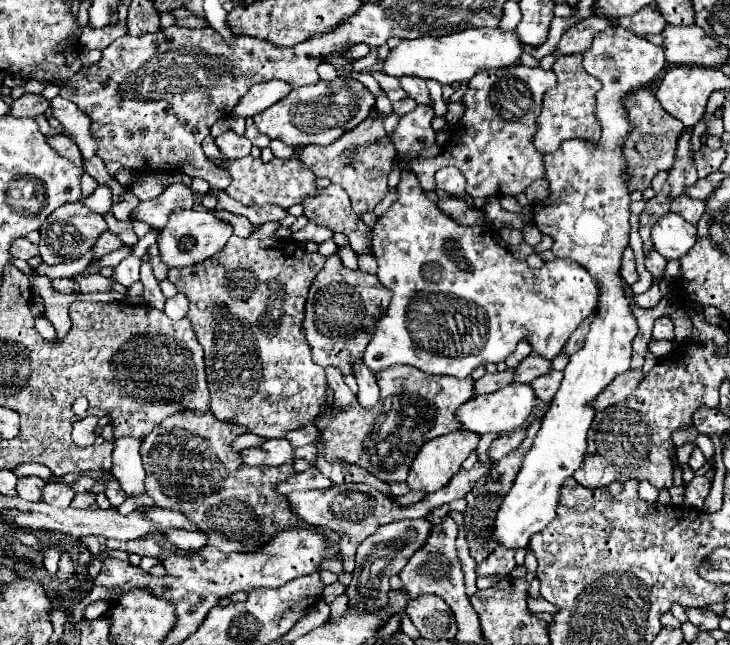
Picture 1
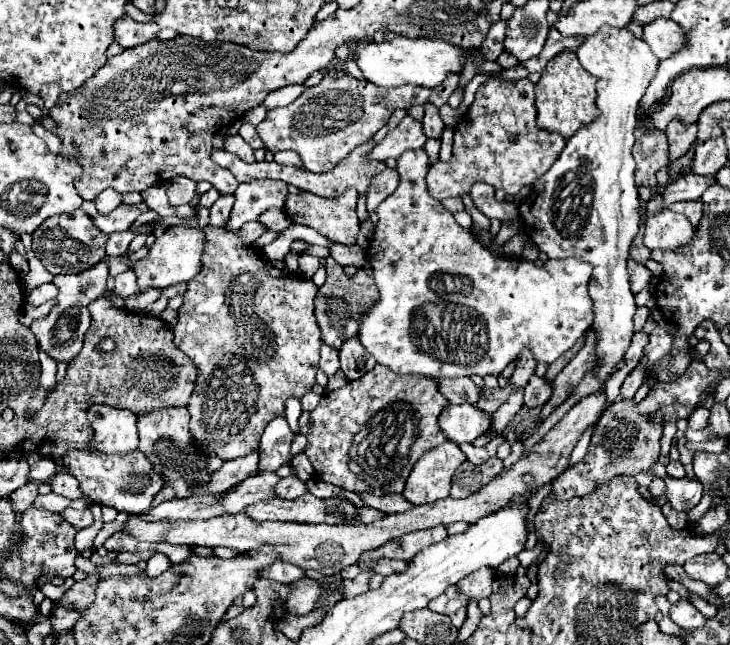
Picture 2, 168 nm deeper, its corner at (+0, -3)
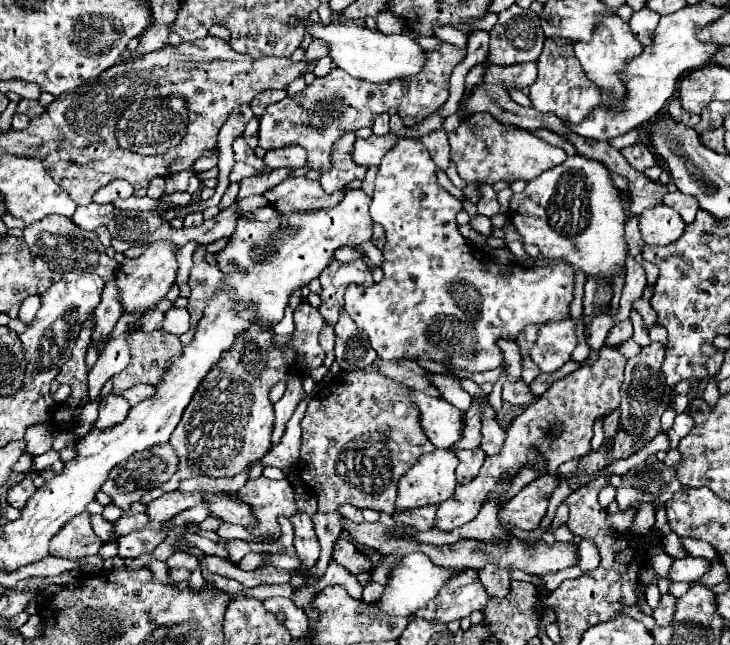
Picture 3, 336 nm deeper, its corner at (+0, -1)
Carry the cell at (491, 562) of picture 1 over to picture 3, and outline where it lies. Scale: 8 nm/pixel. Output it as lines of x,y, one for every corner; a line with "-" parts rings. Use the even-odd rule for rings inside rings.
468,569
460,573
452,583
440,589
440,595
420,611
416,617
424,617
428,621
450,623
454,619
462,619
472,615
478,609
484,609
490,601
486,587
482,585
478,571

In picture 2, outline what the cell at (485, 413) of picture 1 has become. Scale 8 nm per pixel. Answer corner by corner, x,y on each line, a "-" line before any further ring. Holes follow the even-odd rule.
446,405
438,417
440,431
452,443
472,443
476,437
488,431
492,417
476,409
474,405

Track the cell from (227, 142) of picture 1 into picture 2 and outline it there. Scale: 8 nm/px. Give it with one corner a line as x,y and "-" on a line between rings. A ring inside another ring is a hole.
240,135
226,137
224,147
226,147
226,151
238,155
242,161
246,161
246,163
254,163
254,151
252,151
252,147
250,147

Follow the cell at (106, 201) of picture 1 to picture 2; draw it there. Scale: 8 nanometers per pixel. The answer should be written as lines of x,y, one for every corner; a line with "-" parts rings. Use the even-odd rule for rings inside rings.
104,189
104,193
100,193
96,199
94,199
96,207
100,213
110,213
114,211
120,203
122,203
122,193
116,193
114,189

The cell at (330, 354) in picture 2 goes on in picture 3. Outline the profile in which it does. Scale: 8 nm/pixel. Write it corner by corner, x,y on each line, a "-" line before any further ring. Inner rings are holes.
324,325
324,329
320,331
320,345
326,353
332,353
334,351
334,329

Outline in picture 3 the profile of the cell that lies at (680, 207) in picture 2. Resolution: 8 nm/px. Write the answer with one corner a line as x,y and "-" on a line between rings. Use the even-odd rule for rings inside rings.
674,191
674,193
668,193
664,197
664,203
672,209
676,209
680,213
680,217
684,219
684,223
692,223
696,219
696,213
698,213
698,203
692,195
686,195
682,191

